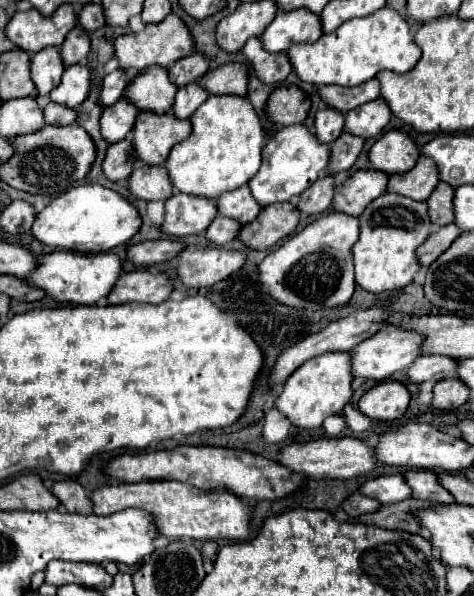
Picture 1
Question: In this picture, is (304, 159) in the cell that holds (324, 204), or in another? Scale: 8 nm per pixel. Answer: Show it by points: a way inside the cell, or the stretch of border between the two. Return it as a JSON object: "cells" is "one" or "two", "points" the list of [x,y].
{"cells":"two","points":[[295,200],[306,188],[309,188],[314,182],[318,181],[318,178],[327,173]]}

